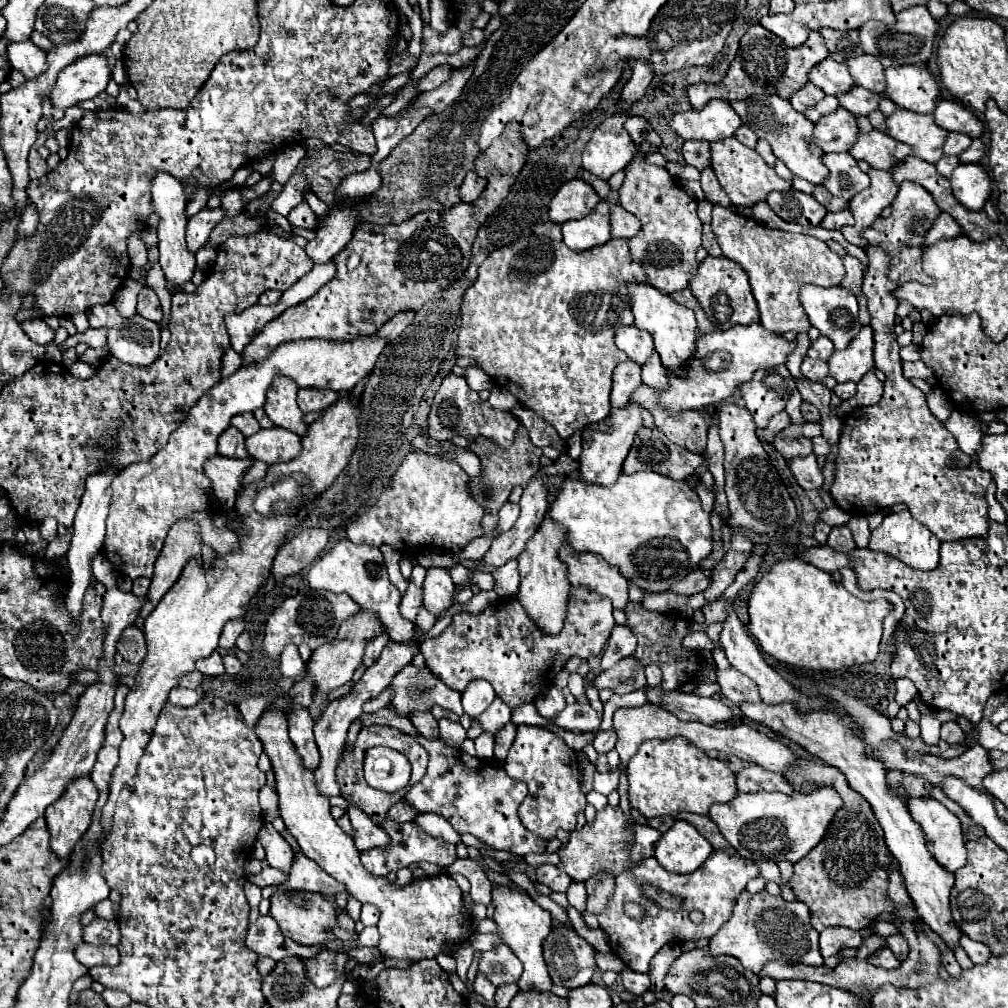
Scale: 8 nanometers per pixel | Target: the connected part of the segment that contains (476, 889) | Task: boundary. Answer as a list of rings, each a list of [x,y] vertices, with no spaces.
[[[471,858],[455,860],[447,870],[463,874],[471,882],[469,894],[473,896],[475,902],[483,902],[483,904],[491,902],[491,880],[487,878],[485,870],[477,862],[473,862]]]

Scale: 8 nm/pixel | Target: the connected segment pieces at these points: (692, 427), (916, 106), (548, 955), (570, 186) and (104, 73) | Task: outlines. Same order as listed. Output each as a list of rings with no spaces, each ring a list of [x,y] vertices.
[[[651,408],[655,418],[655,426],[675,444],[685,446],[691,452],[701,454],[707,446],[707,430],[709,430],[709,414],[703,410],[687,410],[681,418],[667,418],[663,410]]]
[[[895,66],[885,70],[885,96],[899,108],[931,114],[937,104],[939,86],[925,66]]]
[[[555,926],[545,942],[545,962],[553,984],[561,984],[569,990],[591,982],[595,964],[595,948],[587,944],[569,926]]]
[[[575,178],[573,182],[565,182],[565,186],[561,186],[561,190],[557,190],[557,194],[553,196],[553,202],[549,206],[549,218],[555,224],[583,218],[597,206],[599,200],[601,198],[589,184]]]
[[[87,54],[75,62],[71,62],[69,66],[65,66],[59,72],[57,78],[57,86],[53,88],[53,96],[51,96],[51,104],[55,108],[69,108],[73,104],[77,104],[79,100],[89,100],[95,98],[97,94],[101,94],[107,88],[107,82],[111,80],[111,68],[109,68],[109,58],[105,54]]]

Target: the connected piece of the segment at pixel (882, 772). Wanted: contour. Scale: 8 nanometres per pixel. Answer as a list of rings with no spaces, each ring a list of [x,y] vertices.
[[[743,702],[741,712],[745,716],[749,716],[751,720],[761,722],[761,724],[769,726],[771,730],[783,734],[785,738],[797,742],[807,752],[815,754],[825,764],[835,766],[837,770],[841,770],[847,776],[849,786],[855,792],[859,792],[871,804],[877,820],[881,822],[887,848],[891,850],[891,854],[899,862],[899,872],[905,878],[907,892],[909,892],[909,896],[917,908],[919,918],[923,922],[927,922],[945,940],[945,944],[951,950],[957,948],[959,946],[957,940],[959,940],[961,930],[955,926],[955,922],[951,918],[951,910],[949,910],[949,894],[951,894],[951,888],[955,884],[955,878],[951,872],[943,870],[943,866],[937,866],[937,860],[933,858],[933,854],[925,846],[925,834],[923,834],[921,826],[909,814],[907,802],[889,790],[889,786],[885,782],[887,770],[885,770],[883,762],[869,754],[865,742],[853,732],[849,722],[845,722],[837,712],[825,710],[825,708],[823,710],[821,708],[809,710],[805,714],[805,712],[797,710],[797,706],[791,702],[783,702],[783,704],[765,704],[765,702],[749,704],[749,702]]]

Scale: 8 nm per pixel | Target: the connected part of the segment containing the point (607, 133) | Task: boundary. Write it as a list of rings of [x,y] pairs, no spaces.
[[[615,114],[595,128],[591,140],[583,148],[583,168],[587,172],[609,180],[631,162],[637,150],[623,128],[625,120],[625,114]]]

